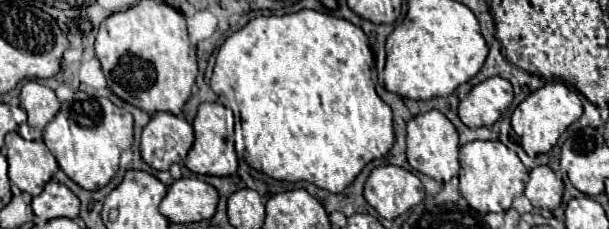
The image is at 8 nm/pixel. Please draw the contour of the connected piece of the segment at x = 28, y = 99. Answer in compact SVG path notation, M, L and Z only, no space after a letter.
M27 81L19 95L21 109L27 113L29 124L22 124L18 133L26 140L41 139L45 125L55 117L61 103L57 101L53 89L39 85L37 81Z

